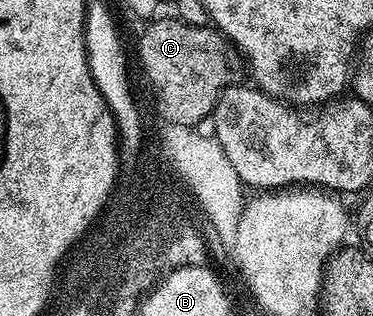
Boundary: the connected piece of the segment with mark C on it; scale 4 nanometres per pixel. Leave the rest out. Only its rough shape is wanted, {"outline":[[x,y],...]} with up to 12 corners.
{"outline":[[145,23],[157,113],[197,127],[244,62],[213,25]]}

